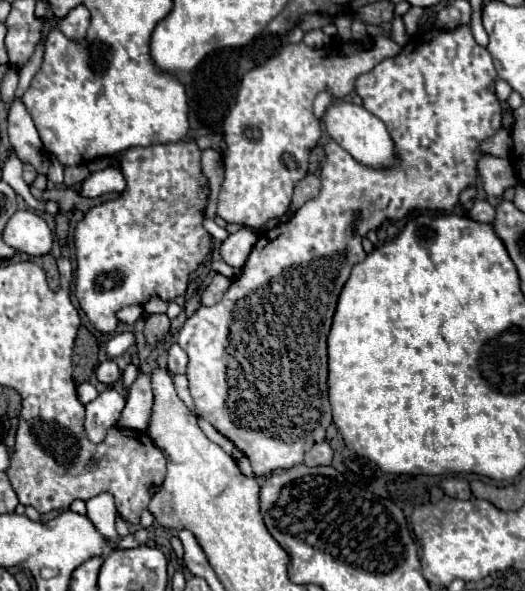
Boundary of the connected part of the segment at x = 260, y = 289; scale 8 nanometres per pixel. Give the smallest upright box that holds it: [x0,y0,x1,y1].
[178,23,502,477]

